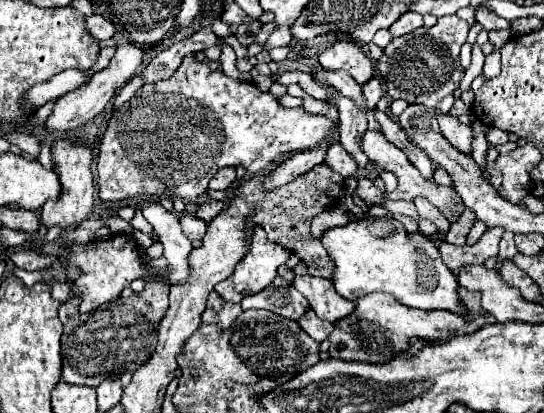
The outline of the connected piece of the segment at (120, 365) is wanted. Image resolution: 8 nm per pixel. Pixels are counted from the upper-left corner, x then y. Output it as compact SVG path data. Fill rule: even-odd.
M152 277L146 281L144 291L134 293L132 297L120 297L114 303L104 303L100 309L94 309L90 313L80 313L80 297L74 295L68 299L68 303L60 305L60 321L64 325L62 335L62 381L76 383L76 385L88 385L98 387L104 379L120 379L124 373L134 373L140 365L144 365L156 345L158 345L158 325L168 311L168 283L162 277Z

